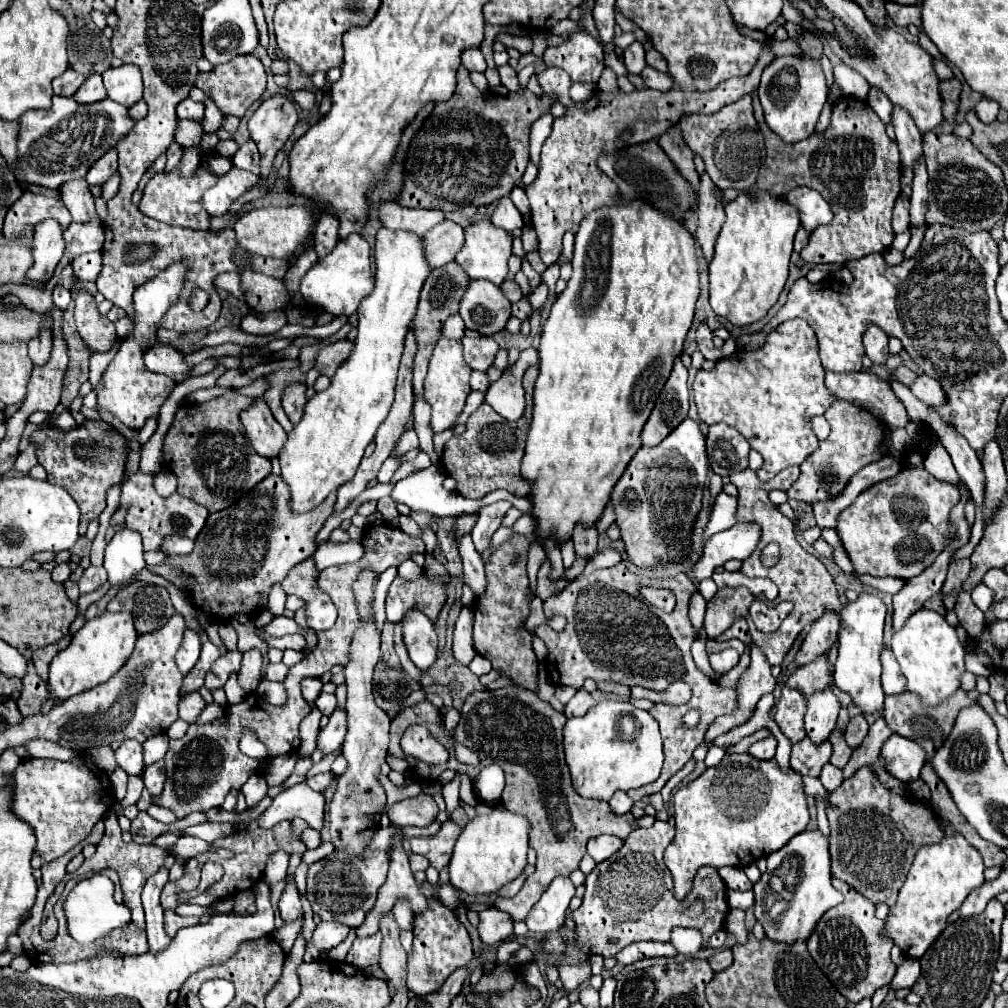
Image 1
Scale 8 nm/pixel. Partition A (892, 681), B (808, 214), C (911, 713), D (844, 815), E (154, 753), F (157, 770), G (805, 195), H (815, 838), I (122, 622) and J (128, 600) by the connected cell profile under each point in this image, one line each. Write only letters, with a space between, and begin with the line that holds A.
A
B G
C
D
E
F
H
I
J

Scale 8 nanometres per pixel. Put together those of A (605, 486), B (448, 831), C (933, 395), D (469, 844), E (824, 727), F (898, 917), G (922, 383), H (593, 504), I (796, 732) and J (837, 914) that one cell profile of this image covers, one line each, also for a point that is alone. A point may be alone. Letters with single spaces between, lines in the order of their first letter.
A H
B
C G
D
E
F
I
J

